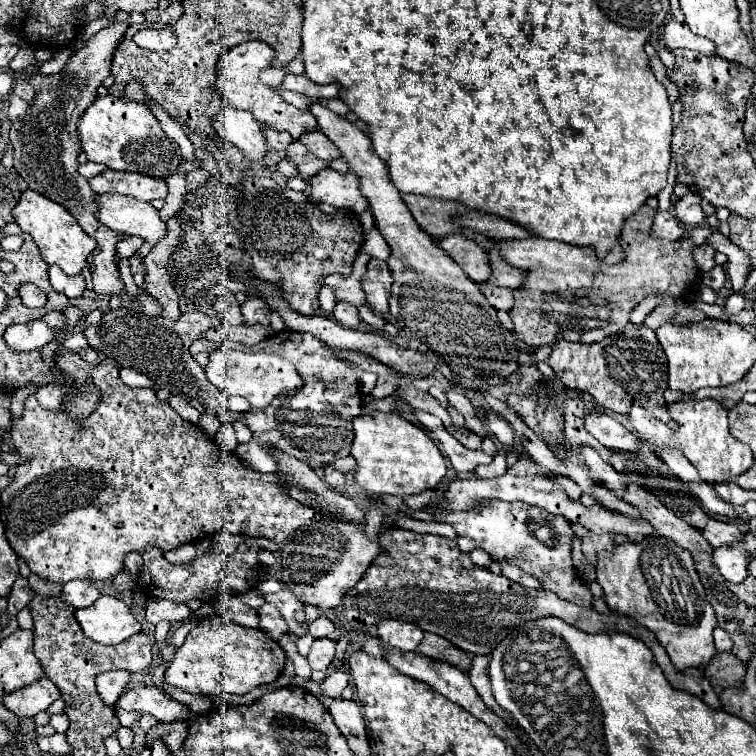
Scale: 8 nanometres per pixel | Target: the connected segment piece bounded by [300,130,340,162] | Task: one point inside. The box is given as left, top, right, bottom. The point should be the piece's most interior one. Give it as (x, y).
(316, 142)

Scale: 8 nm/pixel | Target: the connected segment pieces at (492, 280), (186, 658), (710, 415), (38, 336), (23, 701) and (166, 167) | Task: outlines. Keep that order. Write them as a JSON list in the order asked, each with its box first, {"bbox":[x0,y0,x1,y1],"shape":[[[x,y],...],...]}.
[{"bbox":[486,250,524,290],"shape":[[[490,250],[488,260],[490,260],[490,266],[492,266],[492,276],[486,280],[486,284],[512,288],[512,290],[516,290],[522,284],[524,272],[512,268],[510,264],[504,264],[504,260],[500,260],[498,250]]]},{"bbox":[166,616,284,696],"shape":[[[210,616],[198,622],[186,636],[186,642],[176,650],[166,670],[166,682],[184,692],[202,696],[246,694],[262,684],[274,682],[282,674],[284,662],[284,650],[262,630],[230,624],[222,616]]]},{"bbox":[630,400,752,484],"shape":[[[682,400],[672,406],[674,420],[678,422],[678,430],[668,428],[664,422],[658,422],[650,412],[642,412],[640,406],[632,406],[630,424],[640,440],[656,446],[656,448],[678,448],[690,464],[698,470],[700,478],[708,484],[734,482],[740,474],[744,474],[752,466],[752,450],[738,442],[728,430],[728,410],[722,404],[712,400]]]},{"bbox":[6,318,56,350],"shape":[[[42,318],[34,320],[32,324],[14,324],[6,330],[6,342],[12,350],[40,350],[42,346],[54,340],[56,332],[50,328]]]},{"bbox":[2,676,60,718],"shape":[[[44,676],[20,690],[14,690],[12,694],[6,694],[2,698],[2,704],[20,718],[32,718],[38,712],[44,712],[58,698],[60,692],[56,684]]]},{"bbox":[78,96,182,178],"shape":[[[98,96],[92,106],[88,106],[88,110],[82,114],[78,134],[82,152],[88,156],[88,160],[100,162],[112,170],[130,170],[154,178],[166,178],[168,174],[174,174],[178,164],[182,162],[180,150],[164,134],[152,110],[136,100]]]}]

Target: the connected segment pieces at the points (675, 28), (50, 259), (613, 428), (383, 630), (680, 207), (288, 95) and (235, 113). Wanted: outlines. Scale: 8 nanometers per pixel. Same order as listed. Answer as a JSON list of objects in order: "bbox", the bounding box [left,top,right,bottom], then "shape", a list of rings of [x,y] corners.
[{"bbox":[662,20,716,56],"shape":[[[668,20],[664,24],[662,38],[664,38],[664,46],[668,50],[688,48],[688,50],[694,50],[694,52],[704,52],[708,56],[714,56],[714,50],[716,50],[716,46],[710,40],[704,40],[702,36],[696,36],[696,34],[688,32],[686,24],[676,22],[676,20]]]},{"bbox":[12,190,96,276],"shape":[[[26,190],[20,198],[20,202],[14,206],[12,216],[16,220],[16,224],[28,232],[36,246],[40,248],[42,258],[46,260],[46,264],[58,264],[68,276],[76,276],[80,274],[82,266],[86,264],[88,254],[96,248],[96,240],[92,240],[76,222],[76,218],[62,208],[60,204],[48,200],[46,196],[34,192],[34,190]]]},{"bbox":[584,414,638,450],"shape":[[[586,414],[584,428],[602,446],[612,448],[612,450],[616,450],[616,448],[634,450],[634,446],[638,444],[638,438],[608,414]]]},{"bbox":[378,620,424,650],"shape":[[[384,620],[378,624],[378,638],[400,650],[416,650],[424,632],[402,620]]]},{"bbox":[674,192,706,228],"shape":[[[688,192],[682,200],[678,200],[674,204],[674,214],[686,228],[696,228],[696,226],[704,224],[704,220],[706,220],[706,216],[700,208],[700,196],[696,196],[694,192]]]},{"bbox":[280,92,314,108],"shape":[[[282,92],[280,96],[282,96],[288,104],[296,106],[296,108],[308,108],[308,106],[314,102],[312,98],[304,96],[304,94],[300,94],[300,92]]]},{"bbox":[214,90,268,162],"shape":[[[216,90],[216,94],[218,94],[218,108],[220,108],[220,114],[216,114],[216,120],[214,120],[214,124],[216,124],[216,130],[218,130],[218,134],[220,134],[220,138],[222,138],[222,140],[224,140],[224,144],[226,144],[226,146],[236,146],[236,148],[238,148],[238,150],[240,150],[240,152],[242,152],[242,154],[244,154],[244,158],[248,158],[248,160],[252,160],[252,162],[258,162],[258,160],[262,160],[262,158],[264,158],[264,156],[266,156],[266,152],[268,152],[268,146],[266,146],[266,138],[264,138],[264,134],[262,134],[262,128],[260,128],[260,124],[256,124],[256,120],[252,120],[252,114],[250,114],[250,112],[244,112],[244,110],[236,110],[236,108],[234,108],[234,107],[231,107],[231,106],[226,106],[226,105],[225,105],[225,104],[223,104],[223,103],[222,103],[222,100],[221,100],[221,98],[220,98],[220,95],[219,95],[219,93],[218,93],[218,91],[217,91],[217,90]]]}]

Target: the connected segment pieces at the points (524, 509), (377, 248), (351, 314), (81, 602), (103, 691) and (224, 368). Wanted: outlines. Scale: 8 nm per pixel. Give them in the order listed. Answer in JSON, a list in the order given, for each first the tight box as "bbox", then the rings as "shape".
[{"bbox":[424,500,592,608],"shape":[[[488,500],[466,512],[440,510],[438,504],[424,508],[436,522],[446,522],[456,530],[456,542],[462,552],[474,548],[486,550],[496,562],[510,562],[524,572],[536,576],[540,586],[552,590],[556,596],[574,602],[582,608],[592,608],[592,594],[584,588],[584,582],[574,574],[572,566],[572,538],[576,536],[570,522],[564,516],[552,516],[538,506],[524,502],[502,502]]]},{"bbox":[362,228,390,260],"shape":[[[376,228],[364,234],[362,250],[370,258],[378,258],[378,260],[388,260],[388,256],[390,256],[390,248]]]},{"bbox":[334,302,360,328],"shape":[[[338,302],[338,306],[334,308],[334,320],[338,324],[342,324],[344,328],[356,328],[360,324],[360,316],[358,316],[358,310],[356,306],[352,304],[344,304],[344,302]]]},{"bbox":[60,580,100,610],"shape":[[[72,580],[72,582],[64,584],[62,592],[60,592],[60,598],[76,610],[90,606],[92,602],[98,600],[98,596],[100,596],[98,588],[86,580]]]},{"bbox":[96,672,130,706],"shape":[[[104,672],[96,676],[96,692],[106,706],[114,706],[130,680],[128,672]]]},{"bbox":[204,346,302,408],"shape":[[[222,346],[210,352],[208,360],[210,362],[204,368],[208,382],[214,384],[218,390],[222,390],[226,396],[246,398],[252,408],[266,408],[272,402],[272,398],[278,396],[280,392],[292,392],[302,388],[302,378],[296,372],[296,366],[276,354],[240,352],[240,350]]]}]

